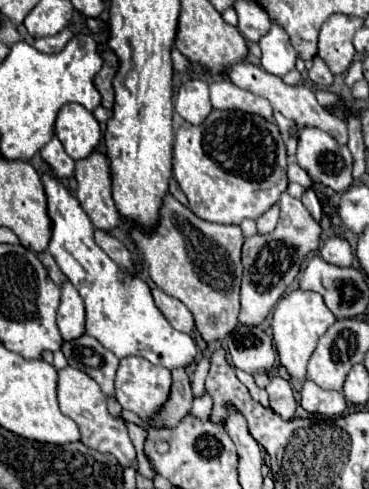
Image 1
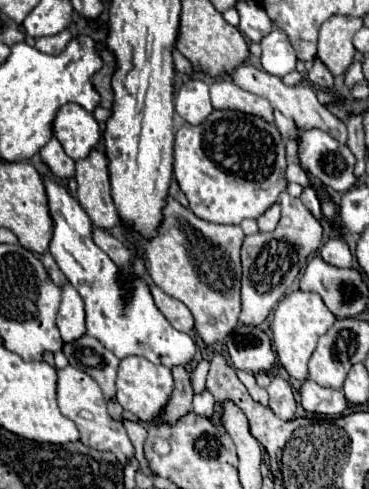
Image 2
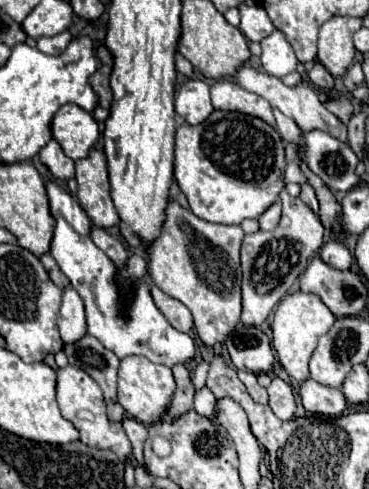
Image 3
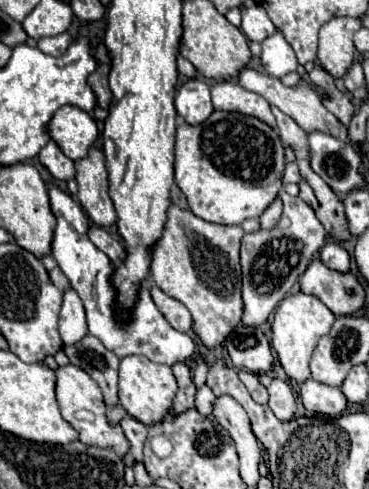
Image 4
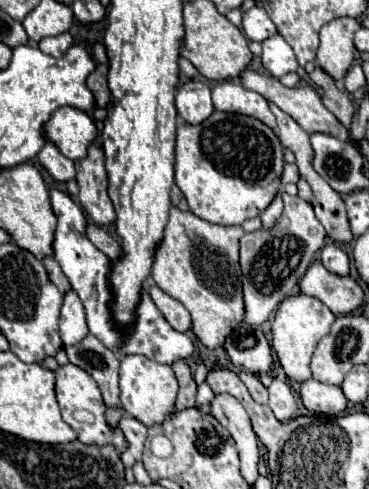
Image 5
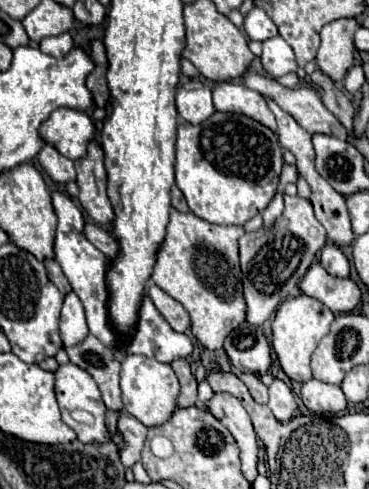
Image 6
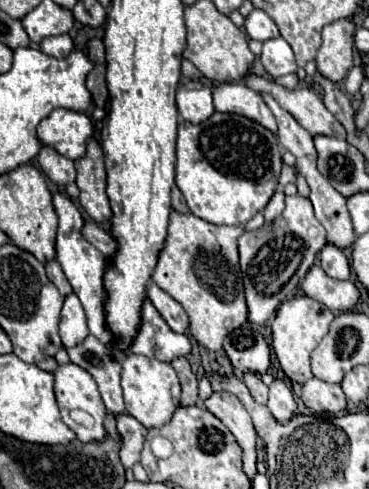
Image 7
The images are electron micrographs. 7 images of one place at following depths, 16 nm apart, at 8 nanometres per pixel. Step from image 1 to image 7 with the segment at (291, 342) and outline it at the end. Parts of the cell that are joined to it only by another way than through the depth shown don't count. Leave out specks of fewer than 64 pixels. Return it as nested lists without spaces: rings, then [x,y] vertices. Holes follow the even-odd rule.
[[[302,294],[296,298],[290,298],[280,304],[276,318],[272,320],[272,348],[278,356],[278,362],[284,370],[284,374],[298,384],[304,384],[312,378],[310,370],[310,354],[320,344],[320,340],[328,334],[328,326],[334,320],[334,314],[330,308],[326,308],[322,302]]]

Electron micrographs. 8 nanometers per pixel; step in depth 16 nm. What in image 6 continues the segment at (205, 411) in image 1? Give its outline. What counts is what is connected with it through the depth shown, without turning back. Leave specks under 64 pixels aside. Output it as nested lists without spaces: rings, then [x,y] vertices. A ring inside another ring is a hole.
[[[204,380],[204,382],[198,386],[198,404],[200,404],[200,408],[202,408],[202,410],[208,410],[206,402],[208,402],[208,400],[212,400],[212,396],[214,396],[214,392],[212,392],[210,384]]]

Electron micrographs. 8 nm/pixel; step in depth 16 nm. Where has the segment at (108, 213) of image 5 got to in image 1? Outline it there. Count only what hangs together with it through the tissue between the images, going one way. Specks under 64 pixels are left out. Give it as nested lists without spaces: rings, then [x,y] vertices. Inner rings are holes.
[[[92,152],[88,158],[78,160],[76,180],[78,180],[76,198],[82,210],[88,214],[94,228],[104,232],[114,230],[120,222],[120,214],[114,208],[108,158],[100,152]]]

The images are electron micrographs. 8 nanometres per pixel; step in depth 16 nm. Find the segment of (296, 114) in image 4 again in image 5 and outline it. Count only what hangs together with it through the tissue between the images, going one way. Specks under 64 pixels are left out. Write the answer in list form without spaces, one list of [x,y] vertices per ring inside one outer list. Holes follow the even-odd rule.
[[[248,68],[240,74],[240,84],[242,84],[244,88],[252,90],[252,92],[258,92],[258,94],[264,96],[266,100],[270,100],[272,104],[276,104],[282,112],[286,112],[288,116],[292,116],[306,132],[310,132],[310,134],[312,134],[312,132],[324,132],[324,134],[336,136],[336,138],[340,138],[340,140],[344,140],[344,142],[348,140],[348,130],[338,122],[338,118],[336,118],[332,112],[328,112],[328,110],[324,108],[324,104],[322,104],[318,92],[316,92],[312,86],[308,86],[308,84],[298,84],[298,86],[294,86],[294,88],[286,88],[284,84],[280,84],[278,78],[268,76],[268,74],[260,74],[260,72],[254,72],[254,70],[248,70]]]

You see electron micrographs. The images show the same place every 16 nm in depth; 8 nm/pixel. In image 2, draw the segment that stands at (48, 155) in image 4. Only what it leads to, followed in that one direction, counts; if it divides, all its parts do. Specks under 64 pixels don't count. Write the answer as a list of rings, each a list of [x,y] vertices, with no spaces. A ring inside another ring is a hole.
[[[52,138],[40,150],[40,156],[50,166],[54,176],[58,176],[58,178],[72,178],[74,176],[74,160],[64,152],[62,144],[56,138]]]

